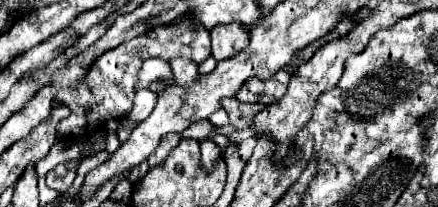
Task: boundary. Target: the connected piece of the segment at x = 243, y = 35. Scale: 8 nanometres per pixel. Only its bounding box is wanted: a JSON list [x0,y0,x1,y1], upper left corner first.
[211,24,249,62]

